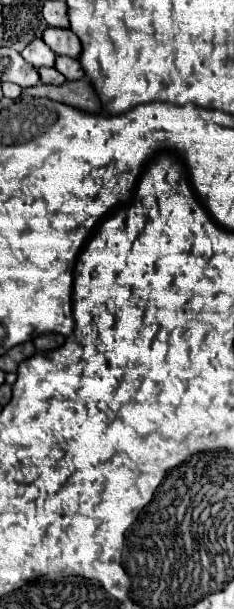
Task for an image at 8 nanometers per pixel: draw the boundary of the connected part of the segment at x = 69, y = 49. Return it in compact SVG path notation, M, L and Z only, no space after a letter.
M47 27L43 31L45 45L51 47L53 53L59 55L67 55L67 57L79 57L81 53L81 43L77 39L77 35L73 35L69 29L61 29L61 27Z

